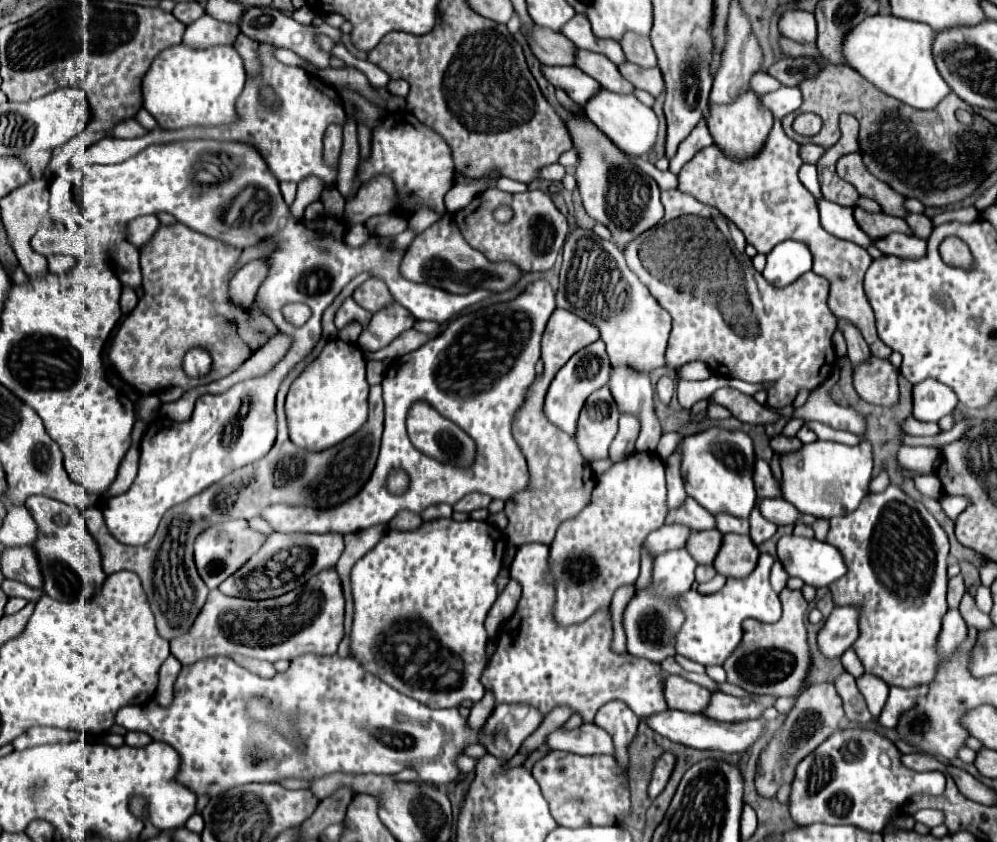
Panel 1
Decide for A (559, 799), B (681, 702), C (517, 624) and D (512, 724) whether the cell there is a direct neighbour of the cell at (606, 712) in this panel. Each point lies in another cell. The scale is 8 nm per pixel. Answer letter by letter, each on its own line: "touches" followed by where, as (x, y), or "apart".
A: touches (618, 763)
B: apart
C: touches (620, 701)
D: apart

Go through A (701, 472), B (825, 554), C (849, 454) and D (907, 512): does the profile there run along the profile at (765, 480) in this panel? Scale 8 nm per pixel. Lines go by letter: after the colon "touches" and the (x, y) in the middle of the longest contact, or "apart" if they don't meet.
A: touches (753, 480)
B: apart
C: touches (780, 488)
D: apart

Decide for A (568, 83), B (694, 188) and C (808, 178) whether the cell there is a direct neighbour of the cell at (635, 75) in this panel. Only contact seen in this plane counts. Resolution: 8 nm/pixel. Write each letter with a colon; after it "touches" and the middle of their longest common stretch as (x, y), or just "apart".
A: apart
B: apart
C: apart

